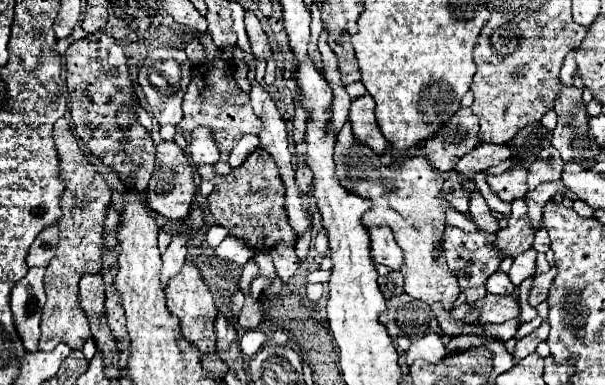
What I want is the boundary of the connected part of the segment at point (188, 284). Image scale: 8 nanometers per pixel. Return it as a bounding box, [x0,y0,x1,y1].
[165,262,217,356]

